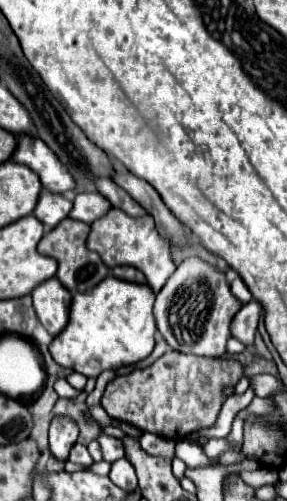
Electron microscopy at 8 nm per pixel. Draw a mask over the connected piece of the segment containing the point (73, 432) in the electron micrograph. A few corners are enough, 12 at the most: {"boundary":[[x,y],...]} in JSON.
{"boundary":[[58,415],[50,423],[50,451],[68,459],[78,439],[72,417]]}

